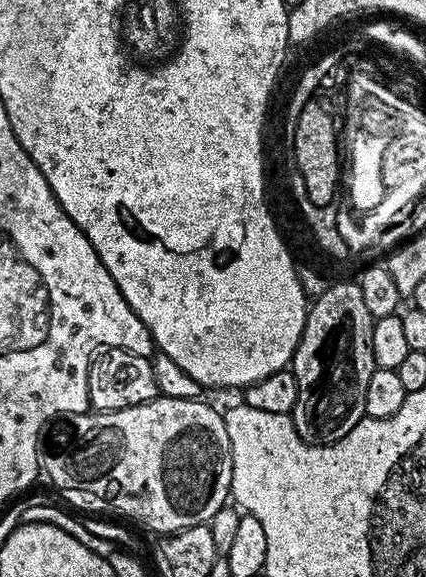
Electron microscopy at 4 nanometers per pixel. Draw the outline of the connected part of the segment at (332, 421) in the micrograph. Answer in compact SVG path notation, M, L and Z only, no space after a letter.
M308 306L305 329L299 338L295 356L291 358L289 370L294 373L297 381L297 401L290 413L297 433L306 443L311 443L315 447L324 447L341 441L341 437L333 437L331 433L335 433L347 421L347 417L355 411L357 403L365 405L365 388L359 385L355 357L355 331L331 331L327 327L325 337L317 349L315 375L315 311Z

